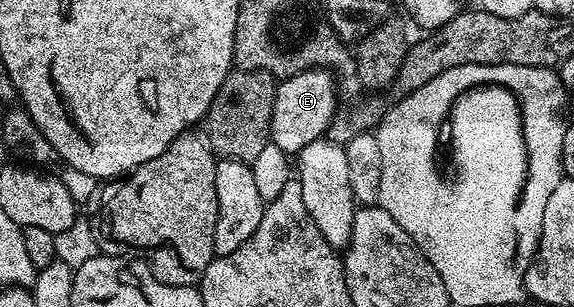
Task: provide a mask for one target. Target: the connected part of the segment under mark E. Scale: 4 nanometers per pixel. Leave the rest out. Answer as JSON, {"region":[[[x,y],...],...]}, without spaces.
{"region":[[[302,70],[276,85],[270,143],[288,156],[298,156],[309,144],[326,135],[337,109],[337,82],[332,71]]]}

